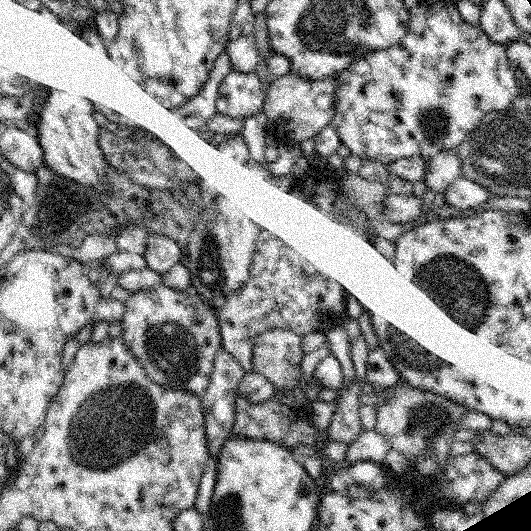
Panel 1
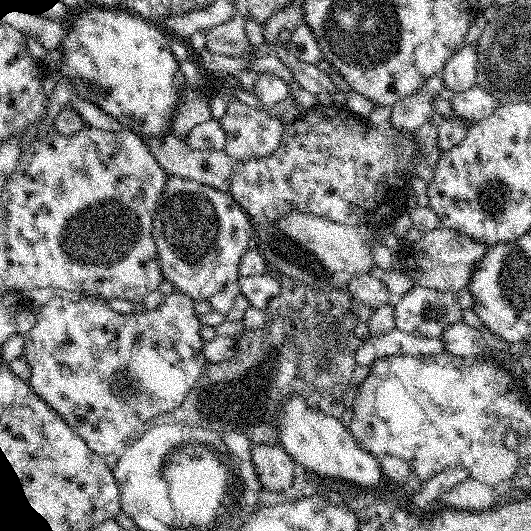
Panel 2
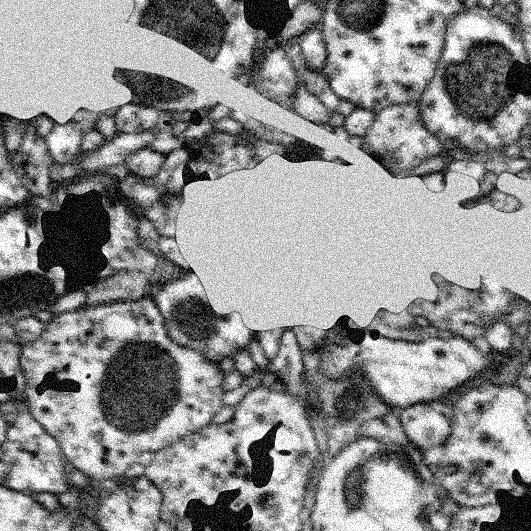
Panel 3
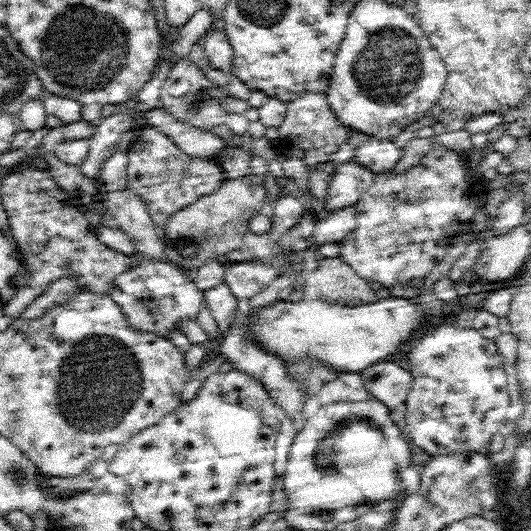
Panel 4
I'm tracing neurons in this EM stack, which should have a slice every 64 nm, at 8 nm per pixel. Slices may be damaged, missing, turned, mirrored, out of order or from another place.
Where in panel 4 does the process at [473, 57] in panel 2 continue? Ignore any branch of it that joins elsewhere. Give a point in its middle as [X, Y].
[180, 4]

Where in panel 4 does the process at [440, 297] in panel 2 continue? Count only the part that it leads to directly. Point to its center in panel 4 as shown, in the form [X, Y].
[350, 179]

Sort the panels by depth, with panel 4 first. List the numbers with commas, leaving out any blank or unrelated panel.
4, 3, 1, 2

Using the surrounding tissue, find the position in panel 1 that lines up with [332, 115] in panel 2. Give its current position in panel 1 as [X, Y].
[338, 308]

